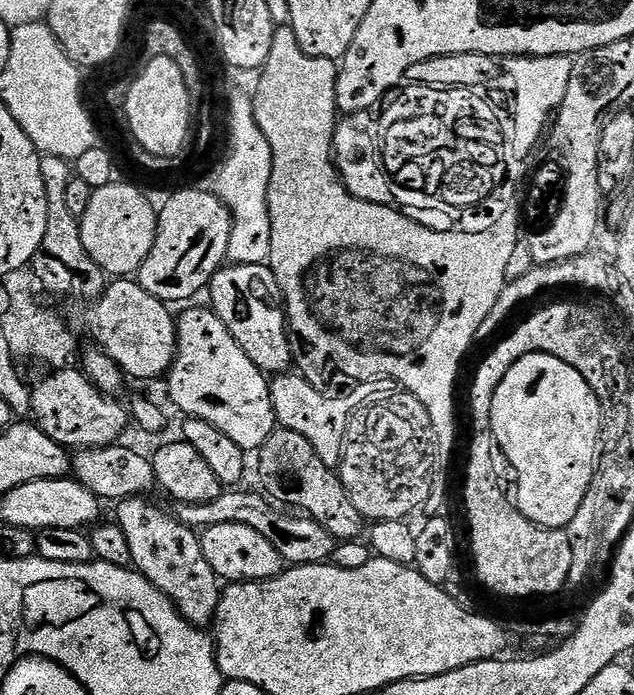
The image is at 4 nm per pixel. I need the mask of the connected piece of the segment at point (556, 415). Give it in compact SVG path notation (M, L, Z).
M535 352L534 354L526 354L514 362L514 366L507 371L502 384L498 386L497 392L494 394L493 410L490 412L490 422L493 424L493 438L495 447L502 453L506 459L512 463L512 468L516 471L516 496L514 492L514 503L519 508L520 513L524 515L530 522L534 522L539 528L559 528L567 529L570 522L574 522L574 514L578 514L578 506L582 506L582 498L586 498L586 490L590 490L590 482L596 473L596 466L600 458L600 449L602 447L602 417L600 415L601 397L586 382L586 378L582 378L582 374L578 374L578 370L574 370L574 366L566 366L566 362L562 362L562 358L554 358L549 353Z

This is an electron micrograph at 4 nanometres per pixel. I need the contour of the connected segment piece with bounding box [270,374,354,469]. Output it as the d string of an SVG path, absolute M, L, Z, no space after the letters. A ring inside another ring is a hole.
M299 374L277 375L271 381L270 387L277 425L302 434L302 438L306 438L306 442L310 442L310 446L318 450L318 458L322 458L326 466L339 469L344 435L348 429L348 419L354 411L354 404L348 400L335 400L334 397L327 396L327 391L310 386L310 382L306 382Z

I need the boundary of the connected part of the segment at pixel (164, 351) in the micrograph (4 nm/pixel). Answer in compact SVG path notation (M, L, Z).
M116 278L84 312L84 328L95 343L131 379L159 380L176 360L177 317L165 301L146 294L132 278Z

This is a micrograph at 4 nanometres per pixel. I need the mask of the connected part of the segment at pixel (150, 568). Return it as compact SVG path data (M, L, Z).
M131 496L115 505L115 523L130 542L131 567L175 604L196 628L207 629L216 619L222 581L202 554L199 535L176 519L171 511L151 504L144 496Z

